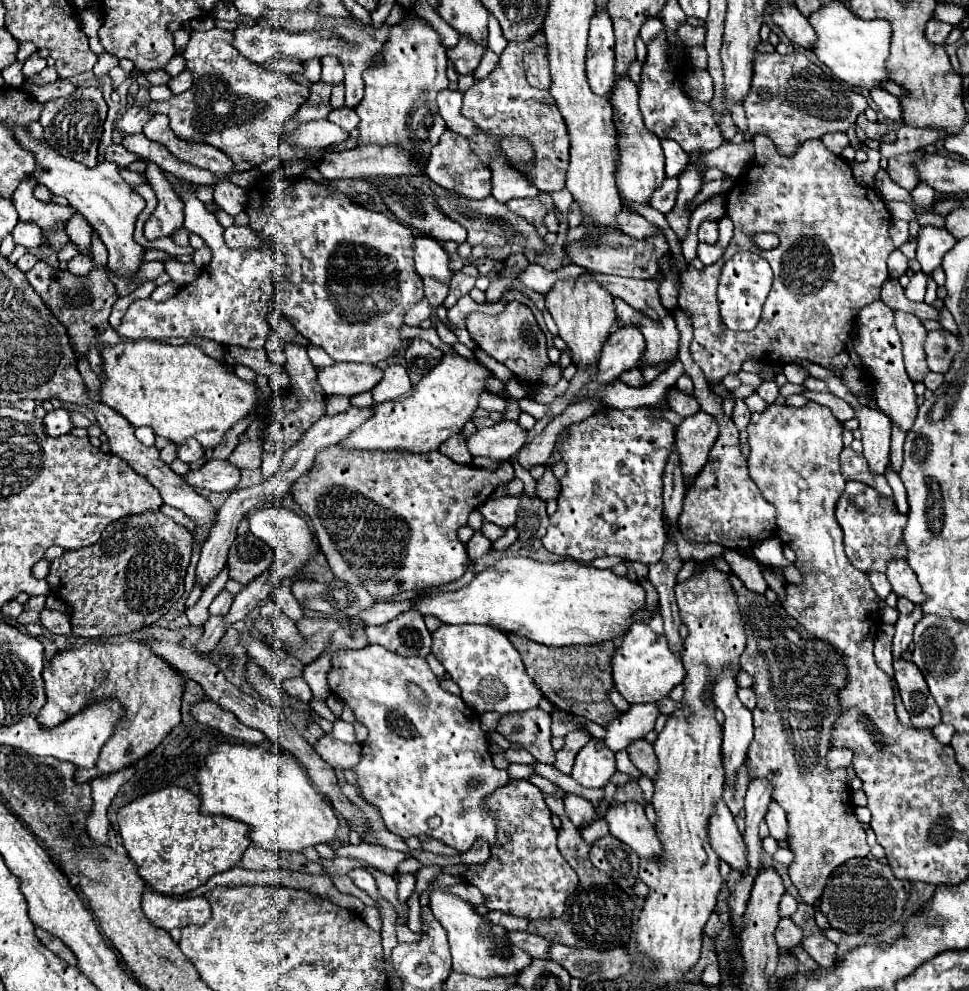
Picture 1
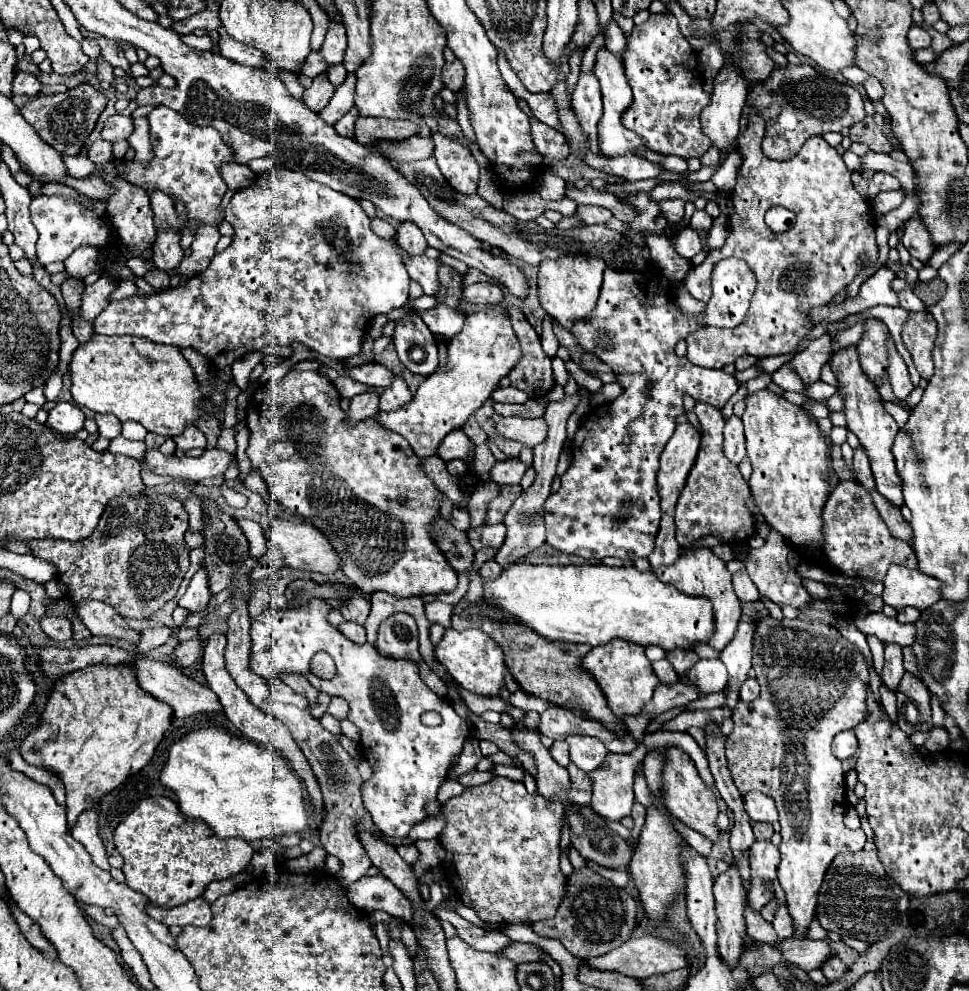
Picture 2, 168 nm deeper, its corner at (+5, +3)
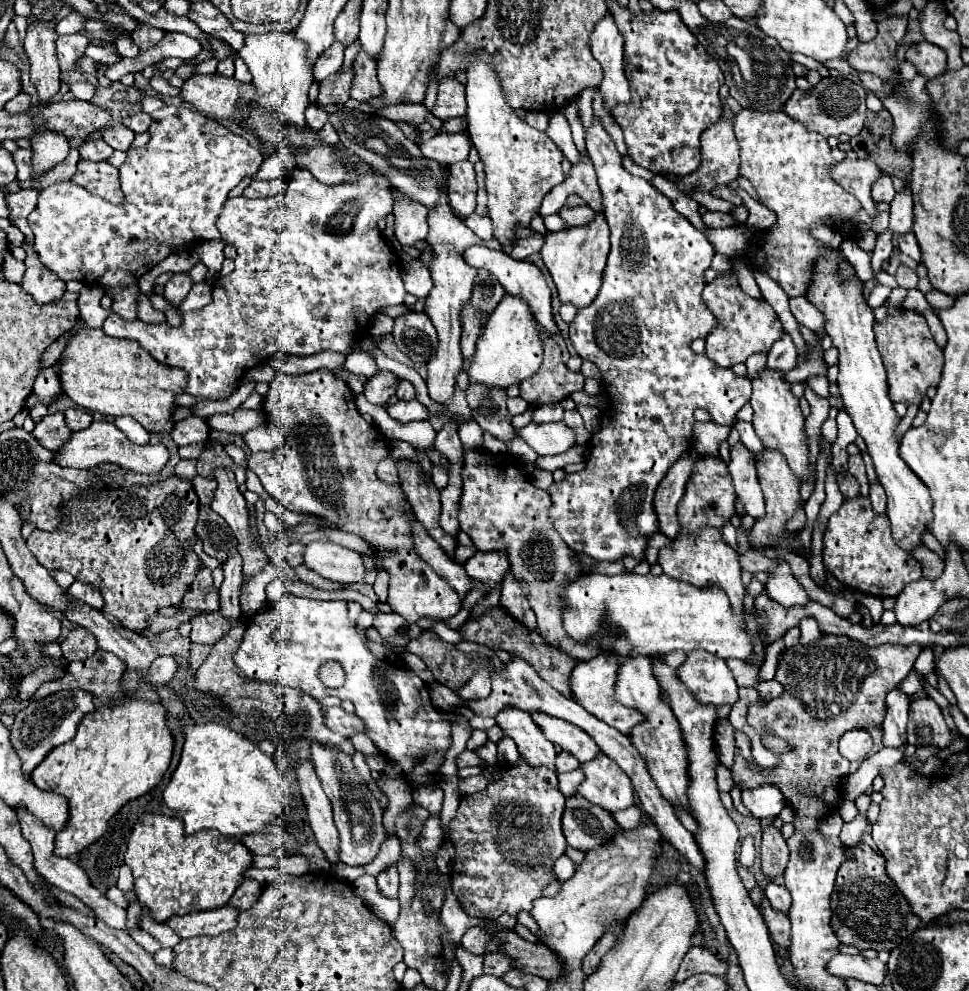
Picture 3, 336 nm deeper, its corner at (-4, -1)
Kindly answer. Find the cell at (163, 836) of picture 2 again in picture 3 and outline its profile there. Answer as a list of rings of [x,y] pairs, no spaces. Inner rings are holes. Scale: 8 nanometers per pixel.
[[[145,814],[135,824],[125,864],[135,876],[137,900],[149,908],[155,922],[163,924],[171,916],[221,908],[243,882],[243,872],[251,866],[251,852],[237,838],[223,838],[217,830],[203,830],[185,836],[183,822],[161,814]]]

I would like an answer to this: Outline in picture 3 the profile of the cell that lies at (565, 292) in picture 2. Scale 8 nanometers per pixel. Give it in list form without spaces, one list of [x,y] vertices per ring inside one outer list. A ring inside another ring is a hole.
[[[599,210],[595,214],[595,222],[589,222],[587,226],[569,226],[559,232],[545,234],[541,256],[545,266],[549,268],[549,274],[559,292],[559,300],[563,304],[571,302],[577,308],[583,308],[595,300],[601,288],[601,276],[607,262],[607,254],[609,254],[609,230],[603,218],[603,210]]]

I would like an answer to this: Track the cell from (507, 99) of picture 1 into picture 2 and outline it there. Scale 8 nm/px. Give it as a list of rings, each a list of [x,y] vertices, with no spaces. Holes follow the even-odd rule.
[[[530,116],[532,124],[532,140],[536,150],[550,162],[560,162],[568,156],[568,144],[560,130],[540,122],[536,116]]]

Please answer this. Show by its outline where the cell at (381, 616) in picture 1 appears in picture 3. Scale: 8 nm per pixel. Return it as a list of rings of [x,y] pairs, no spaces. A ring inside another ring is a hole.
[[[477,552],[465,562],[463,568],[469,578],[483,582],[487,590],[493,590],[503,582],[503,574],[507,574],[509,562],[507,554],[503,552]]]

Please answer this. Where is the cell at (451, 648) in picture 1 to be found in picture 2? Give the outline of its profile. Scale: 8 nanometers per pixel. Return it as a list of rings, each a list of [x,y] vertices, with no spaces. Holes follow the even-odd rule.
[[[446,628],[442,640],[434,646],[434,656],[462,688],[466,688],[474,694],[498,696],[500,690],[506,686],[506,682],[504,682],[506,664],[504,664],[502,648],[488,634],[482,634],[482,630],[478,630],[478,628],[468,628],[464,632]]]

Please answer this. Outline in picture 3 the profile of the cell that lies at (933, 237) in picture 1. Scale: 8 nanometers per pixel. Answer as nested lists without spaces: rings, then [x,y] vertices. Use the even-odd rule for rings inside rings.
[[[907,232],[907,234],[901,234],[899,240],[897,240],[897,246],[903,254],[911,256],[915,262],[921,260],[921,250],[919,250],[919,244],[915,240],[915,234],[913,232]]]

